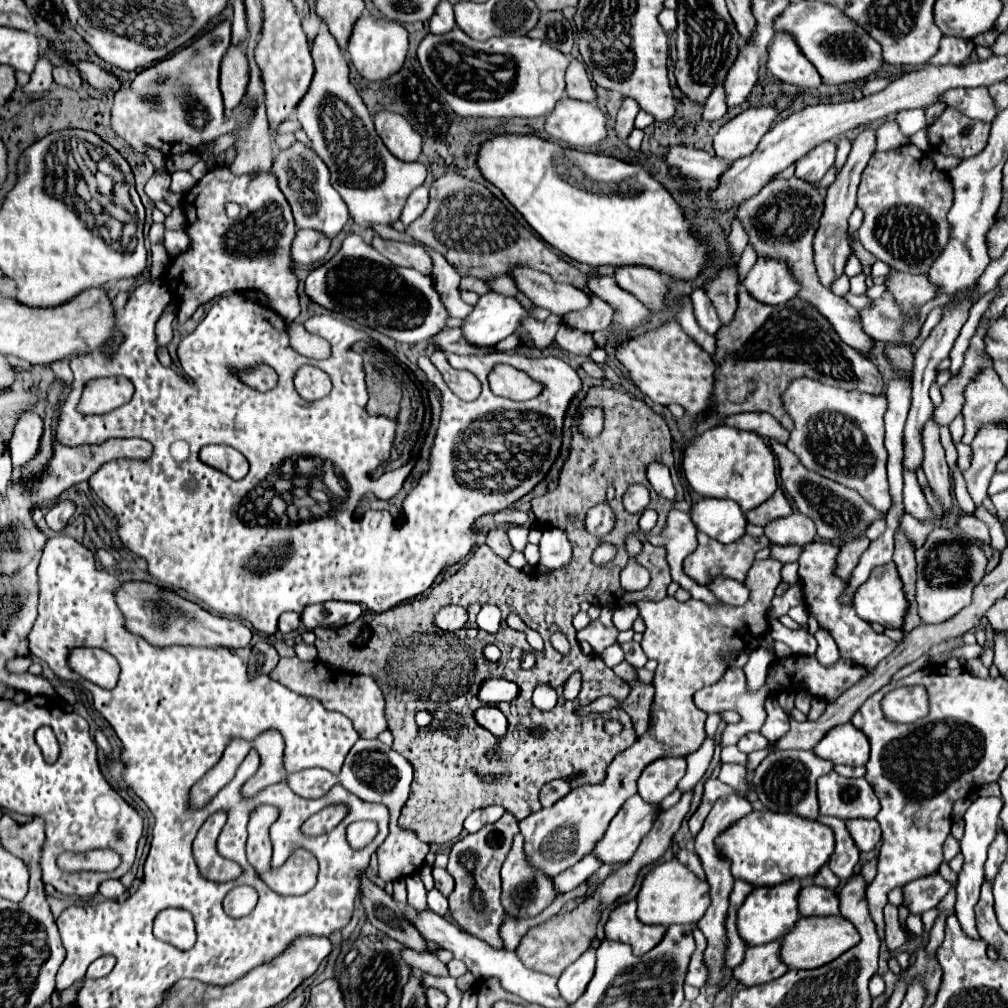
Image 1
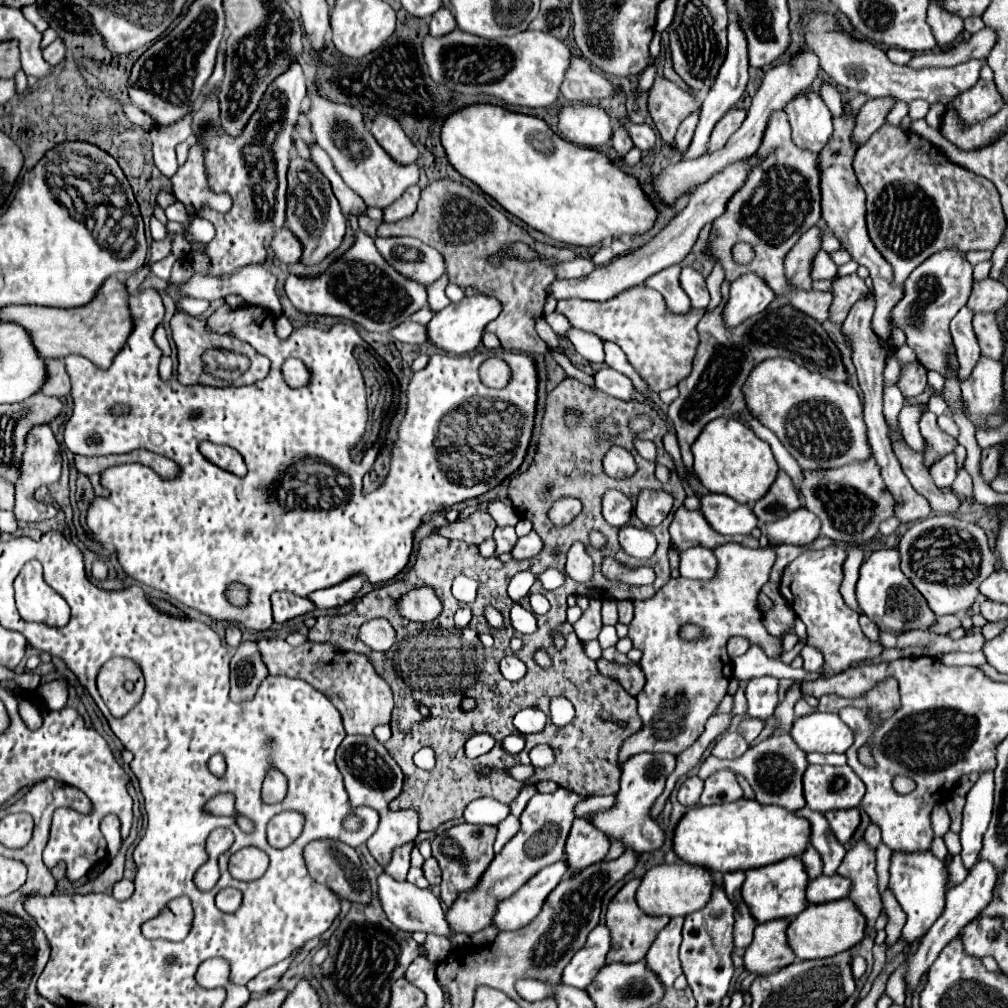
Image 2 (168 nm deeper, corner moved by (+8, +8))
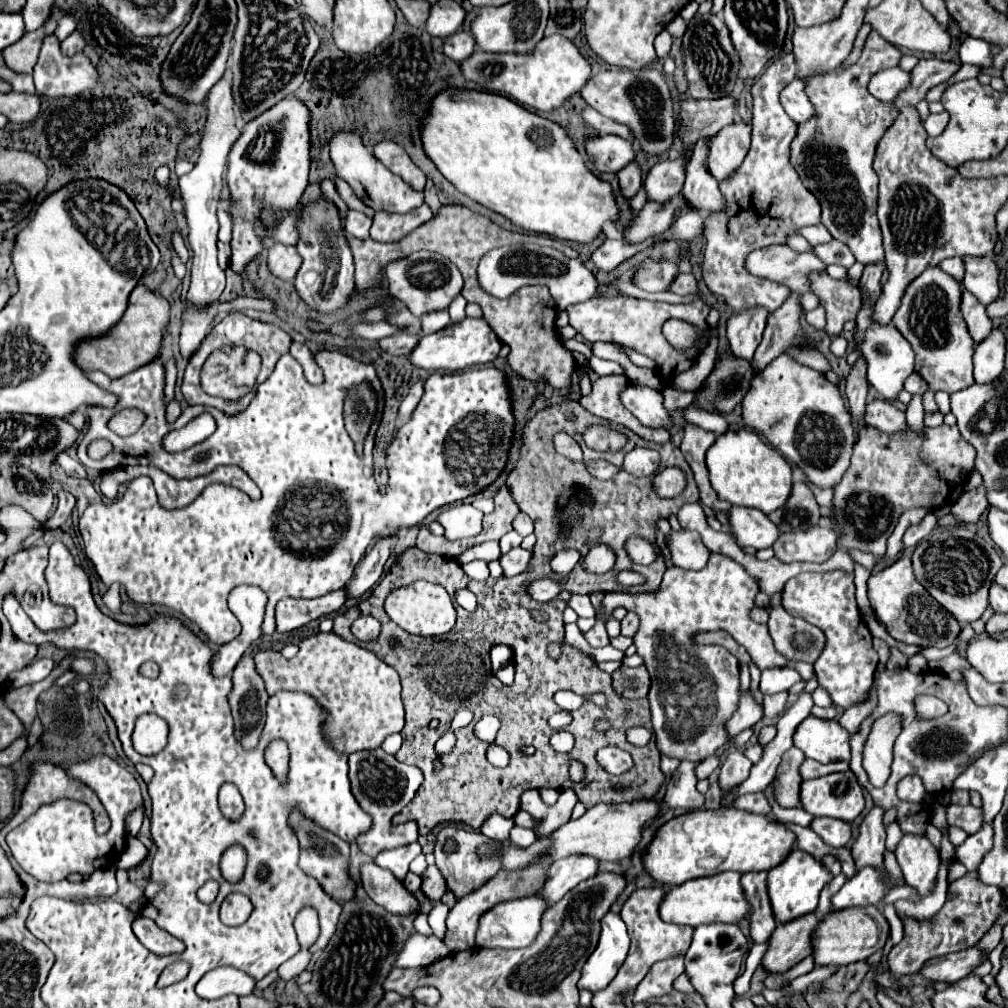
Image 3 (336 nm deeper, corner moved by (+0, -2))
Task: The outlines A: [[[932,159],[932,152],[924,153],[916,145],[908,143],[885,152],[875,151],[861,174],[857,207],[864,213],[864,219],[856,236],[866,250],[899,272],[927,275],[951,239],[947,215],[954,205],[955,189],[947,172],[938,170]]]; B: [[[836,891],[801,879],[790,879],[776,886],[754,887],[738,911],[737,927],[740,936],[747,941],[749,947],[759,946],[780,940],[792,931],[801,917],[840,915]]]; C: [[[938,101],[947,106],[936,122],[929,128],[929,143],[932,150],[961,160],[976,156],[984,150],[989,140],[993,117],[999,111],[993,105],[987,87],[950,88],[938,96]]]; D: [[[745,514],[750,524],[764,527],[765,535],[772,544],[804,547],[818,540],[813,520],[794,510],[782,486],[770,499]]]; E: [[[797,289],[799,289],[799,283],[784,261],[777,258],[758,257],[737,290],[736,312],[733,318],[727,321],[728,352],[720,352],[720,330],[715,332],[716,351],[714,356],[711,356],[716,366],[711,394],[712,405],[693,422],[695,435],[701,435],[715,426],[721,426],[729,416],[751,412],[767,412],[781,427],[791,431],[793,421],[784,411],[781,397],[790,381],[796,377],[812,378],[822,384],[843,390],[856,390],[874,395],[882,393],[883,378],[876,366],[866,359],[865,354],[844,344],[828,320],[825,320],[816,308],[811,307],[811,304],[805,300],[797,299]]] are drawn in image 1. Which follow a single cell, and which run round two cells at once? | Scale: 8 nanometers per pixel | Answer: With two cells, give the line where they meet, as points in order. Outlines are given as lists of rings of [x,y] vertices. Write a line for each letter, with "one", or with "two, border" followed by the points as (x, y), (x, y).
A: one
B: two, border (804, 881), (797, 895), (798, 911), (801, 916)
C: two, border (947, 109), (954, 108), (971, 119), (978, 119), (990, 124)
D: two, border (794, 510), (790, 515), (773, 519), (764, 527)
E: two, border (742, 285), (749, 295), (762, 303), (773, 305), (786, 302), (795, 297)

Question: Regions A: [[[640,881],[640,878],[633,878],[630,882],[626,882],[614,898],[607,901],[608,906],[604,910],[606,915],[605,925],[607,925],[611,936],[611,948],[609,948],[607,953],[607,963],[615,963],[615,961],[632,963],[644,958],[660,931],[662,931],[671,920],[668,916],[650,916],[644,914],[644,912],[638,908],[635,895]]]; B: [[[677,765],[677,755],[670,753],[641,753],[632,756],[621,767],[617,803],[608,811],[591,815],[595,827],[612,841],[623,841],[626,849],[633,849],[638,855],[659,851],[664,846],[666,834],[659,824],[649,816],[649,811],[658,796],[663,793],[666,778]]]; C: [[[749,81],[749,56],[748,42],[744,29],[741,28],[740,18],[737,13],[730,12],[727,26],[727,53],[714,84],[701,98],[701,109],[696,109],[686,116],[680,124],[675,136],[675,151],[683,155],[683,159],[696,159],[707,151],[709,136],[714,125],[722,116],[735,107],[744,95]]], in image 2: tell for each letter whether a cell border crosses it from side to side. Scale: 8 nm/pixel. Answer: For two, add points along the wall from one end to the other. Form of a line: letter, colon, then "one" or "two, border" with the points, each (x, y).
A: one
B: one
C: two, border (700, 109), (699, 119), (683, 154)

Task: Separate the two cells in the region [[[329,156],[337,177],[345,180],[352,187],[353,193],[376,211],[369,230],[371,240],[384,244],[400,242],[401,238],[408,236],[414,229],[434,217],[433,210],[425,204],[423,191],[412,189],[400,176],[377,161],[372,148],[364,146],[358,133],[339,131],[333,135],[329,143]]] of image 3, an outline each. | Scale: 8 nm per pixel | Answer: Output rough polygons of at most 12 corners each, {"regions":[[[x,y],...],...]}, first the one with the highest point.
{"regions":[[[358,133],[329,143],[337,177],[375,211],[404,214],[423,191],[377,161]],[[425,203],[404,214],[376,211],[369,238],[400,242],[435,215]]]}

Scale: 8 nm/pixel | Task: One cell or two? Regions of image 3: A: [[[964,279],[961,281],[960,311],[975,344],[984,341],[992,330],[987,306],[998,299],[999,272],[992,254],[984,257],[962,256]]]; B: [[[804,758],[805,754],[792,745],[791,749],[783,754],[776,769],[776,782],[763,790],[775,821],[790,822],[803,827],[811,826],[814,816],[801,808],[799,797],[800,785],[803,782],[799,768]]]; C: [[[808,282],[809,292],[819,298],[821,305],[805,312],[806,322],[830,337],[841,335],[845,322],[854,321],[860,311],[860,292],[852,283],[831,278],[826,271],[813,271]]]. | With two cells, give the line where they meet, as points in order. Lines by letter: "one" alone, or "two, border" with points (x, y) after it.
A: two, border (961, 285), (974, 295), (986, 307)
B: two, border (772, 784), (775, 798), (782, 806), (800, 807)
C: two, border (820, 305), (825, 311), (825, 325), (823, 329)

